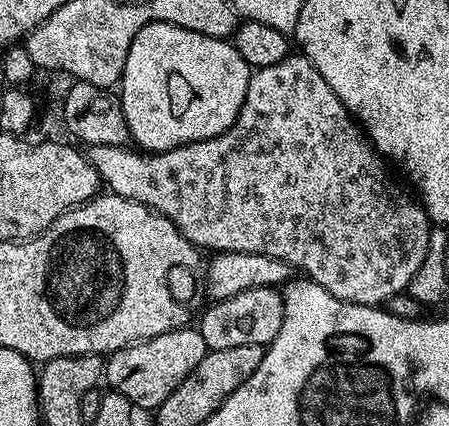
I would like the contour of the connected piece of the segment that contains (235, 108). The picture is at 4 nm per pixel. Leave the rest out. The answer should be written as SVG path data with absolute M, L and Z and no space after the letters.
M167 23L144 25L144 29L140 29L140 33L136 33L132 41L132 49L128 49L120 80L120 98L131 140L143 152L157 153L224 133L234 124L244 105L251 74L252 69L246 64L244 57L240 57L233 42L204 37L204 33L192 33L192 29L180 29Z

